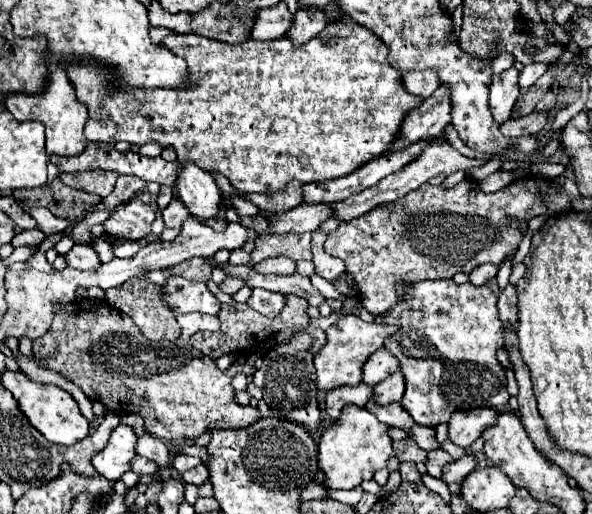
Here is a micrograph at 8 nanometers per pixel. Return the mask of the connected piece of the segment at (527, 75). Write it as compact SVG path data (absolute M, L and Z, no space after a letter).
M528 64L528 66L524 66L524 70L520 72L520 78L518 78L520 88L528 90L544 74L544 68L548 68L548 64Z

